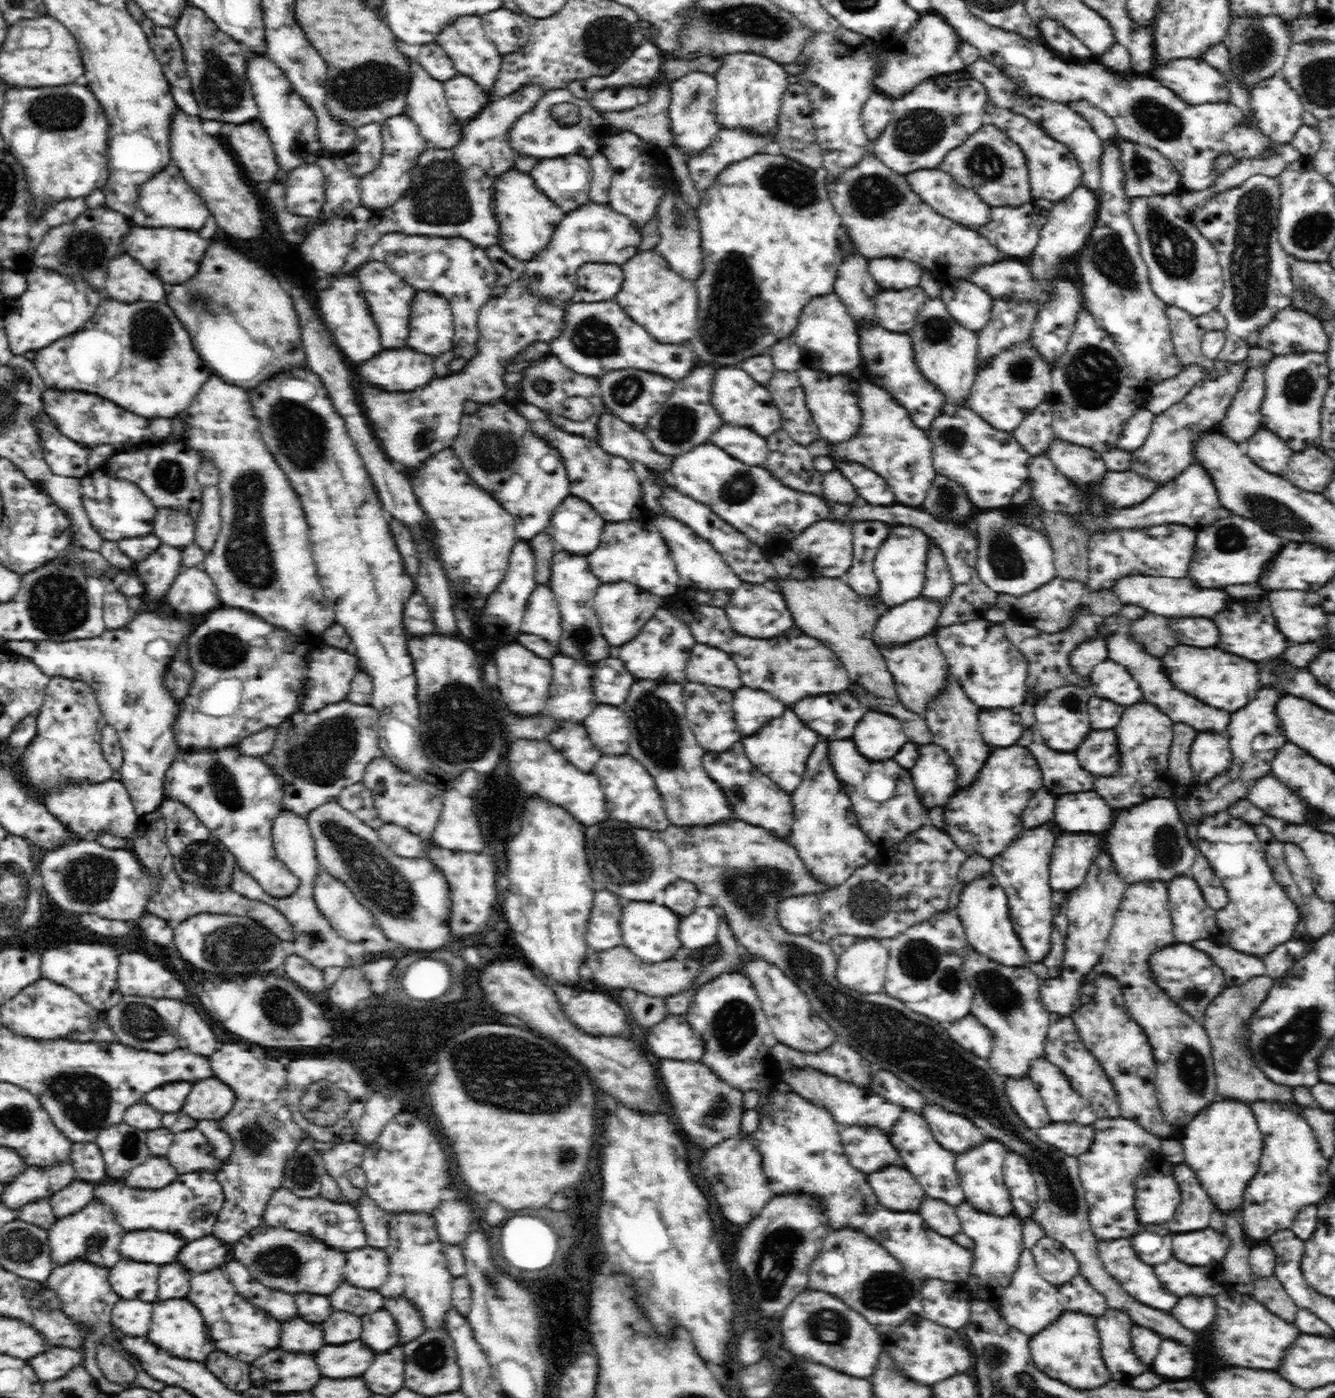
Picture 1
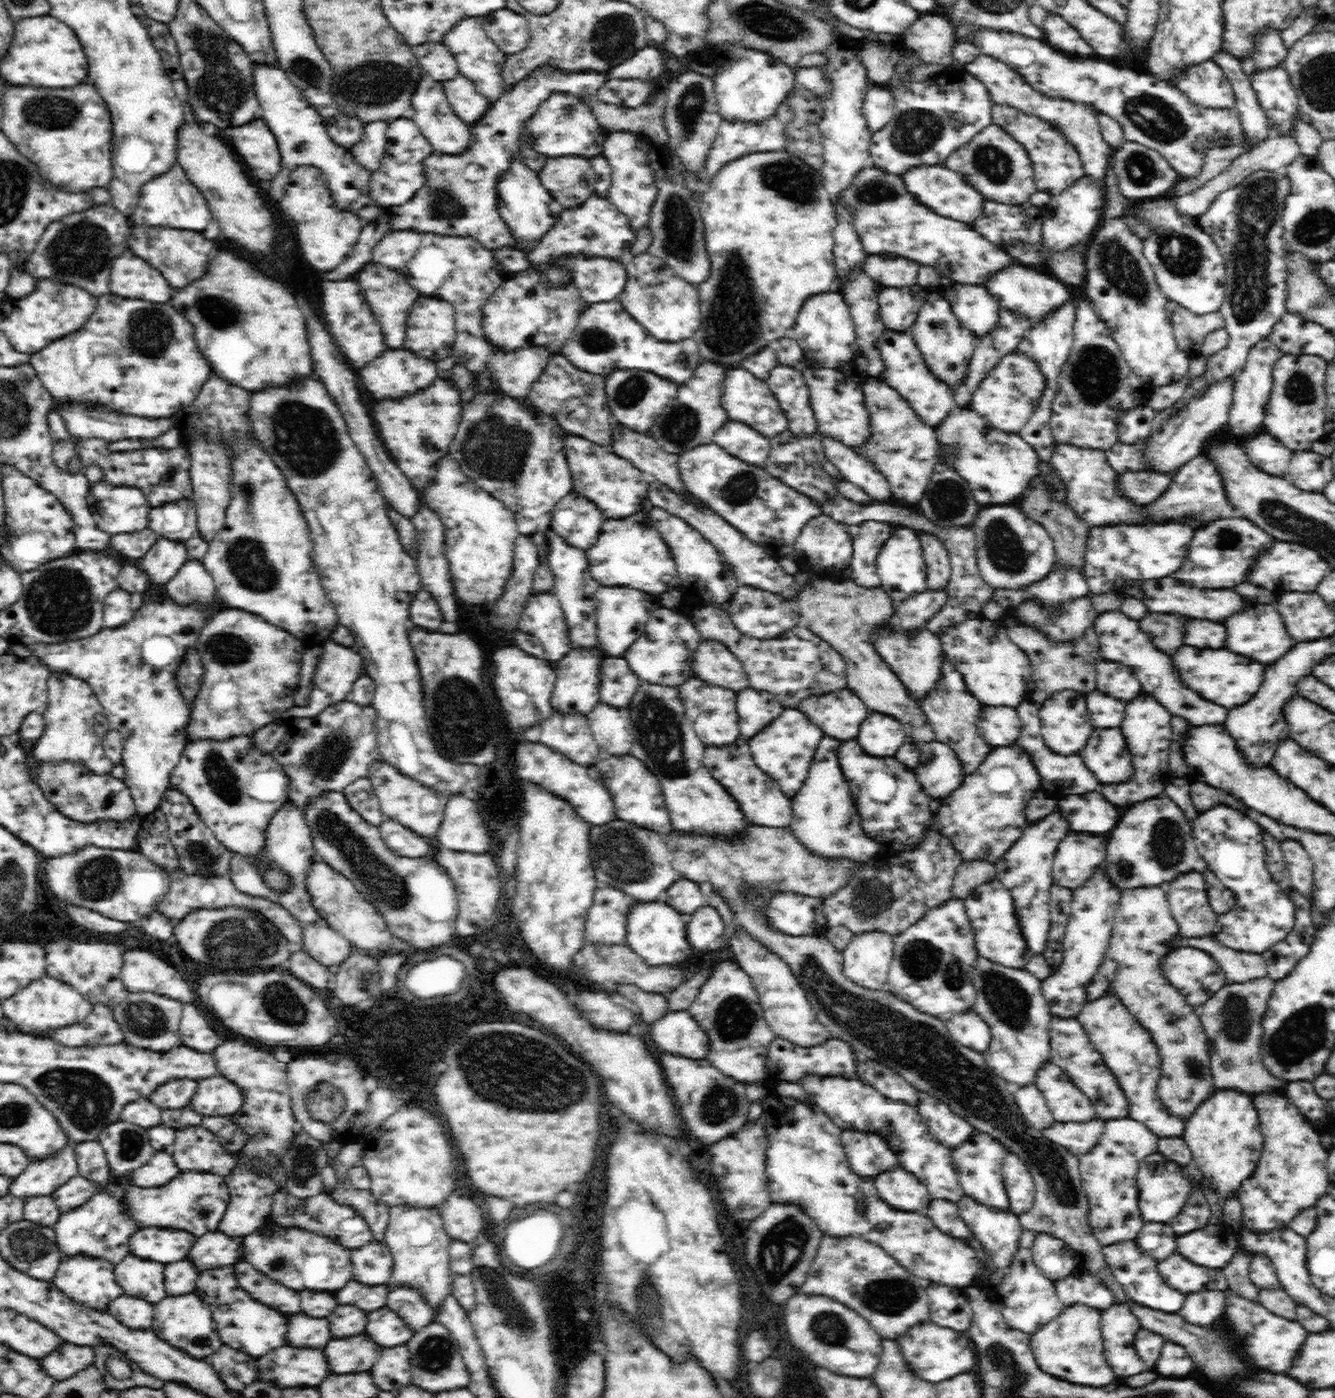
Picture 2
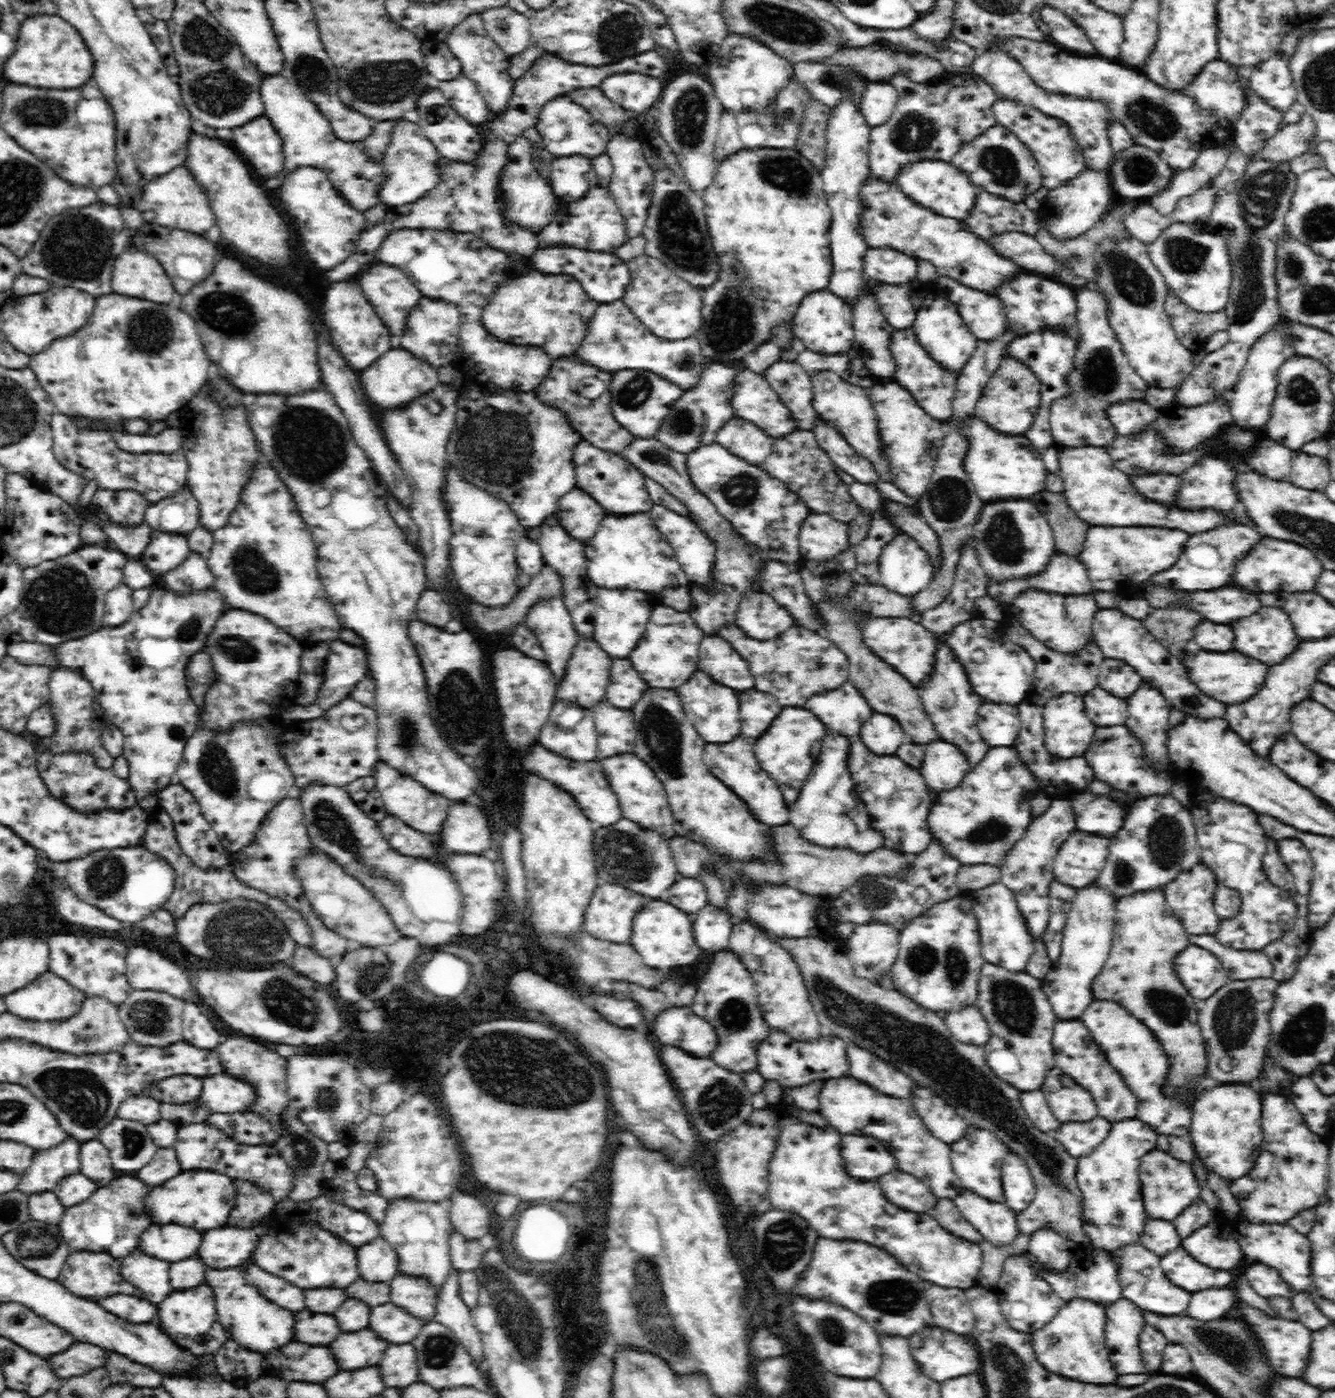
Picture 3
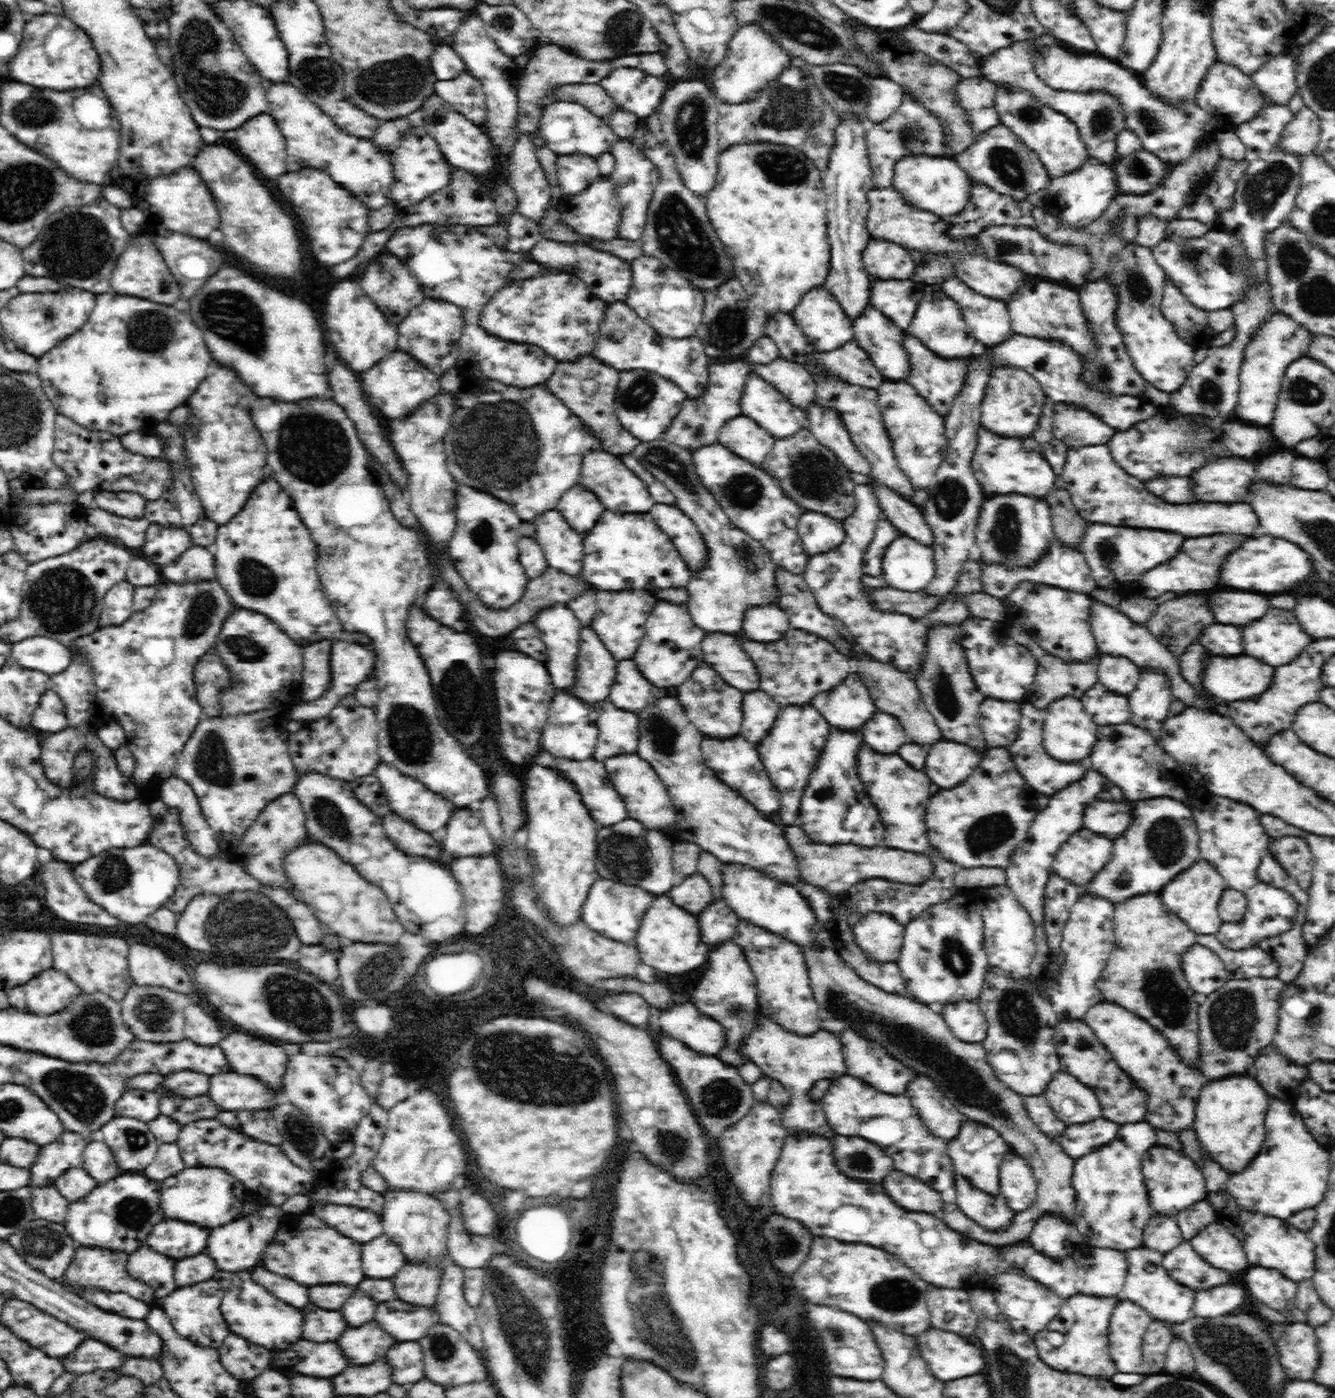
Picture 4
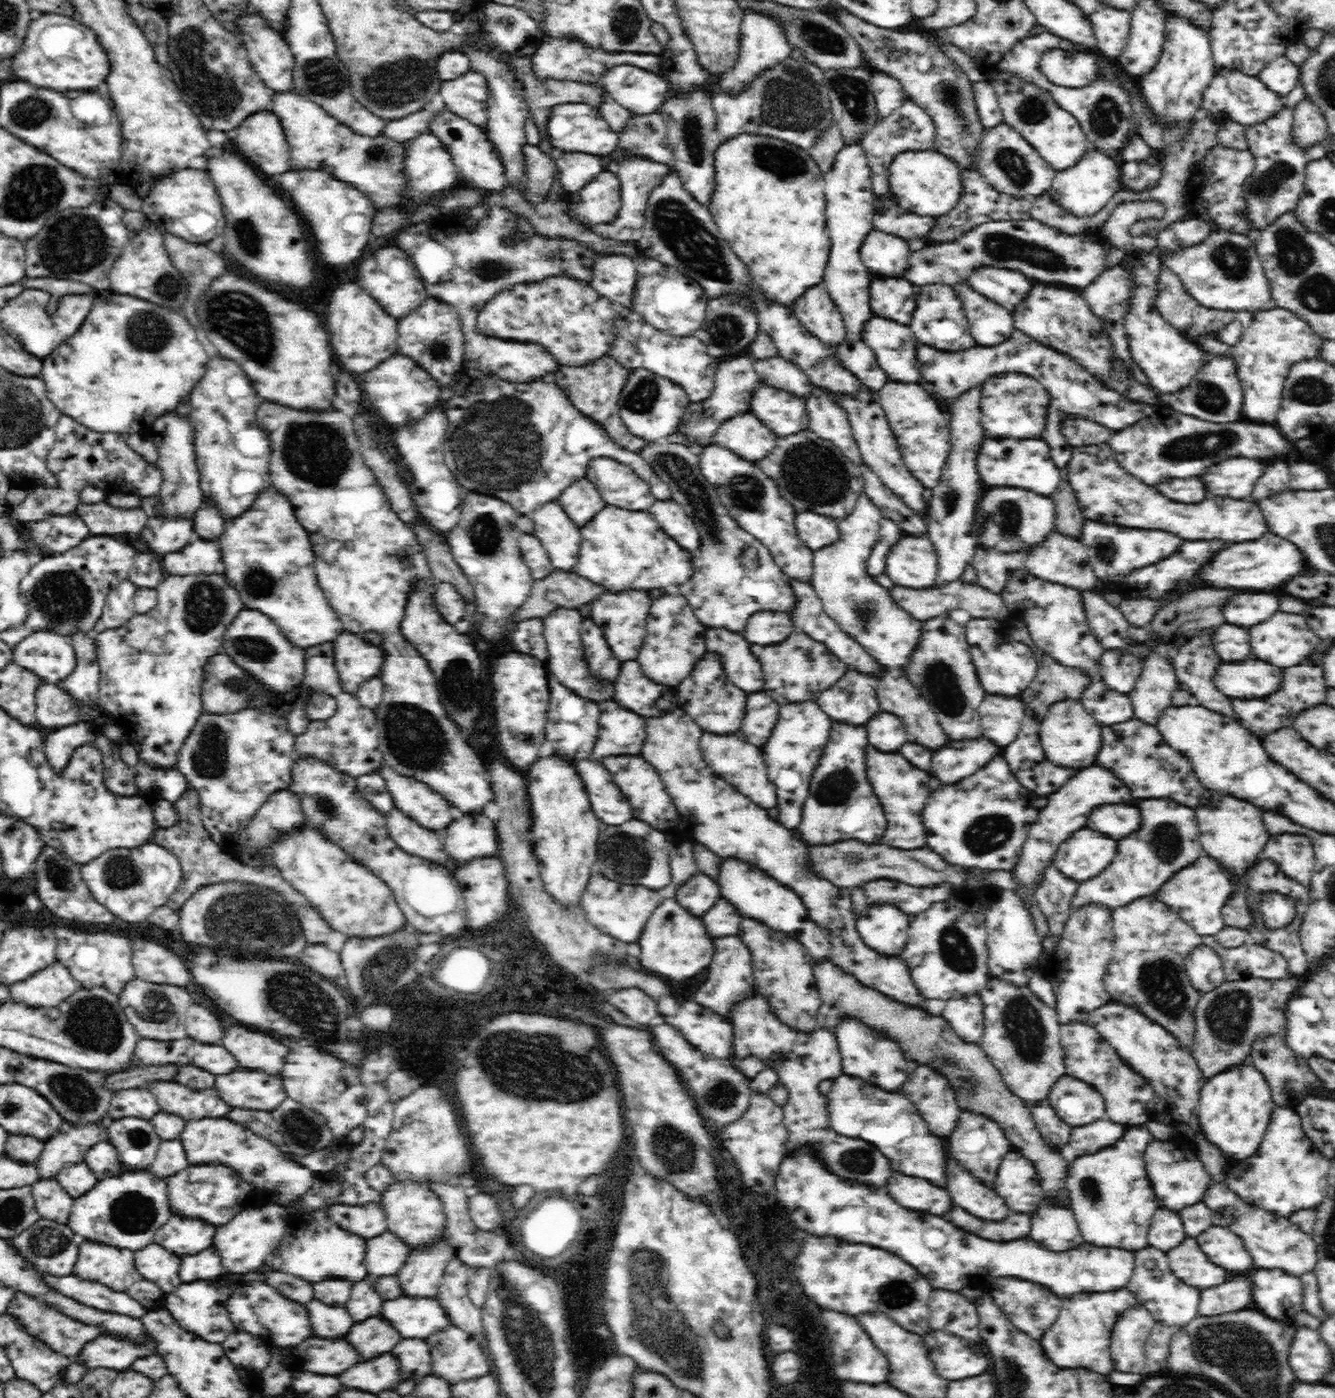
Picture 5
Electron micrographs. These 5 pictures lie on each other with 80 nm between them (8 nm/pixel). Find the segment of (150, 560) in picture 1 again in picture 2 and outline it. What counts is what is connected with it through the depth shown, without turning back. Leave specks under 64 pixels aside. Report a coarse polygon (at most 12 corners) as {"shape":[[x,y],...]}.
{"shape":[[158,536],[137,562],[163,586],[187,560],[185,543]]}

